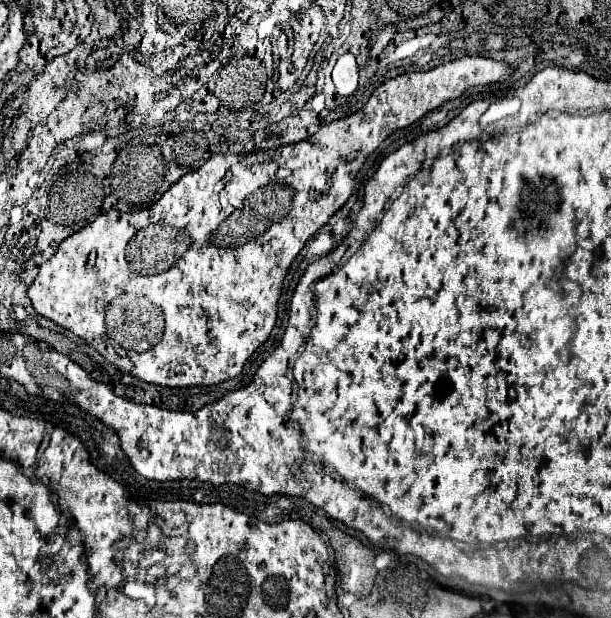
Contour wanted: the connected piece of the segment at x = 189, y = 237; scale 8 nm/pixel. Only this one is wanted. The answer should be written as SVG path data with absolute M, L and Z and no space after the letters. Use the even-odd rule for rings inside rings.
M465 56L427 72L409 72L387 80L359 112L323 126L303 142L249 154L215 154L199 170L189 172L175 182L153 206L137 212L109 210L83 230L65 238L53 258L39 268L37 278L29 286L27 294L31 304L39 316L71 330L109 364L143 382L189 388L237 378L253 352L269 340L269 334L275 328L277 302L289 266L307 240L313 238L353 196L355 176L379 144L395 130L411 126L443 102L459 98L465 90L505 82L511 74L513 68L507 62ZM239 208L243 208L243 218L229 218ZM147 222L167 222L167 226L147 226Z

